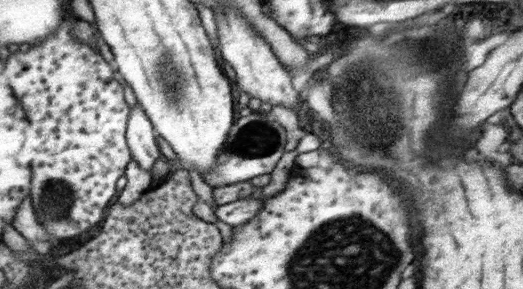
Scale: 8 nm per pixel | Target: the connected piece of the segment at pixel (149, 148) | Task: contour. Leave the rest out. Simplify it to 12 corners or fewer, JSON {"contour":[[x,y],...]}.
{"contour":[[139,105],[128,115],[132,160],[149,172],[161,158],[156,131]]}

